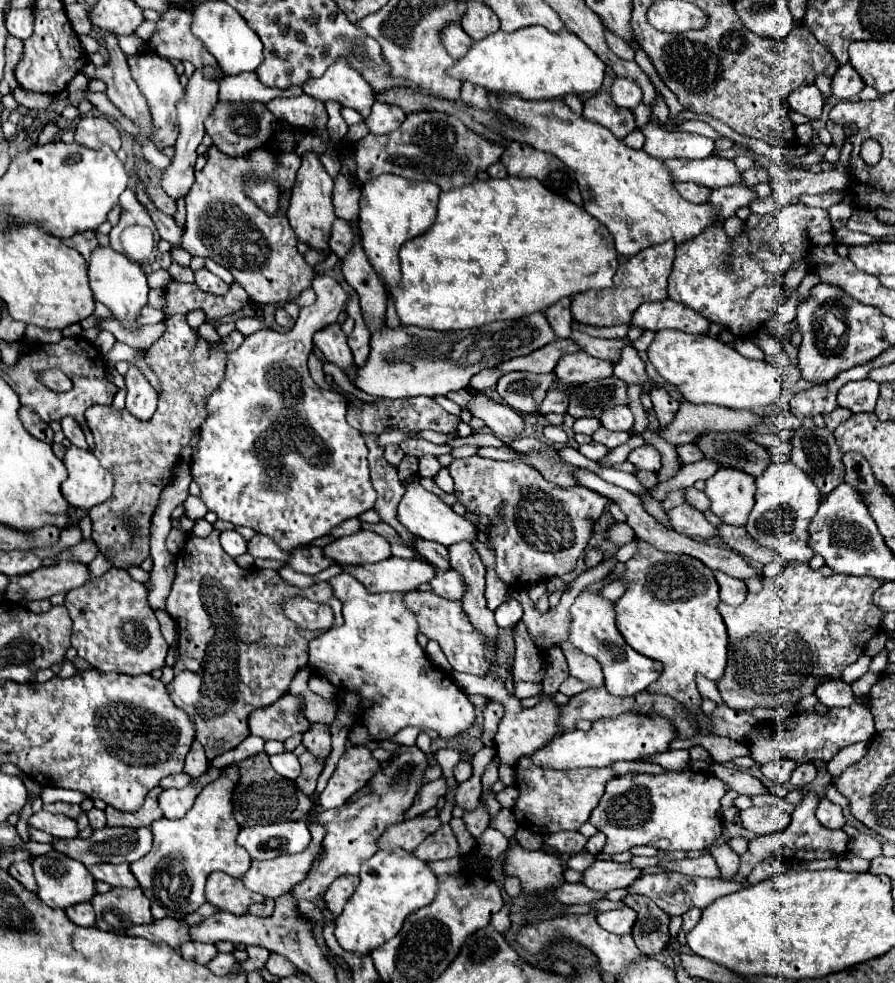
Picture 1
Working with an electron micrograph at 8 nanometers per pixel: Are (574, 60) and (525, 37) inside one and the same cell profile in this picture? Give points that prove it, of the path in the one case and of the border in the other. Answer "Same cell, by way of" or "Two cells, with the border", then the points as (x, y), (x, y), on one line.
Same cell, by way of (548, 55)

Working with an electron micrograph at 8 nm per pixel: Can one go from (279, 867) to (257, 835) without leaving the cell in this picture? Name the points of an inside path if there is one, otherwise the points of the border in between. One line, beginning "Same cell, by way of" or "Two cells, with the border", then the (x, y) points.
Two cells, with the border (253, 859), (259, 861), (268, 861), (280, 857), (282, 854), (295, 854), (307, 850), (311, 842), (311, 832), (309, 831), (307, 820)

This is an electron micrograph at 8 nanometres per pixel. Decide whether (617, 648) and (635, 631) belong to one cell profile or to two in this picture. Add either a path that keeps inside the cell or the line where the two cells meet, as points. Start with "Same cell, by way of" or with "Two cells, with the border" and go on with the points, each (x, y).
Two cells, with the border (613, 601), (616, 626), (624, 640), (634, 650), (640, 652), (640, 654), (661, 662)

